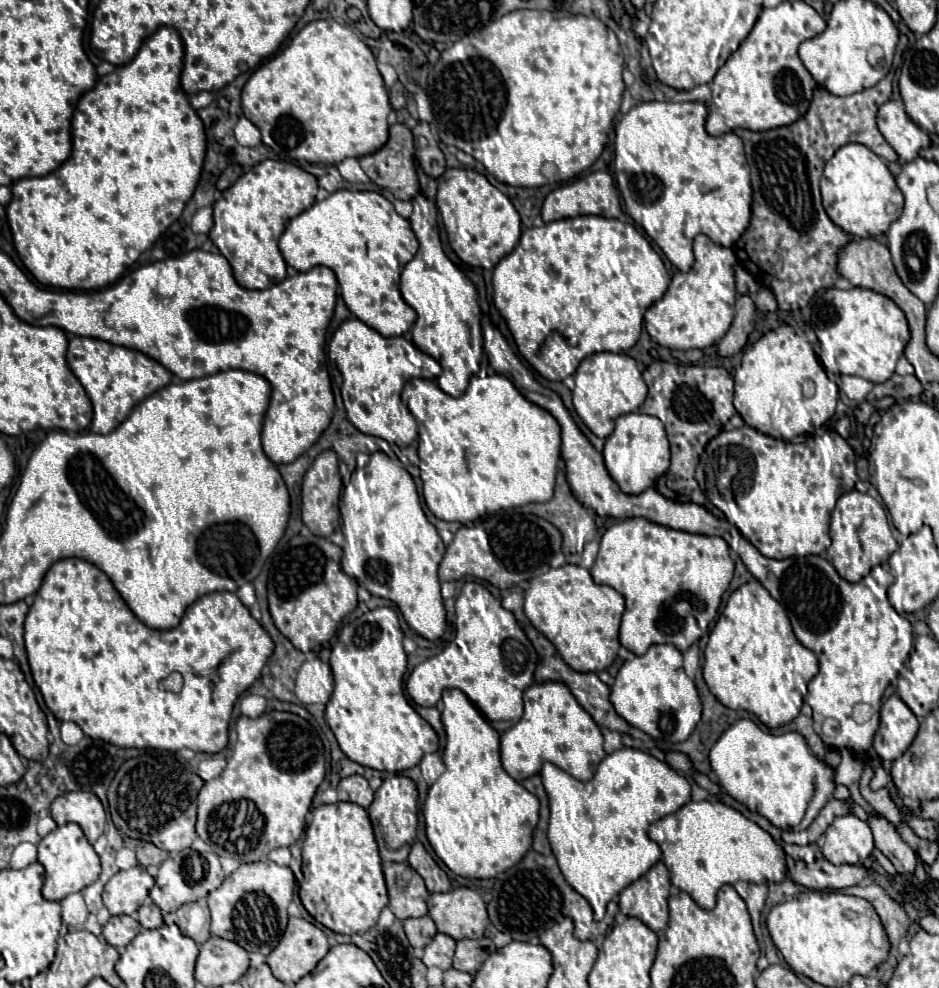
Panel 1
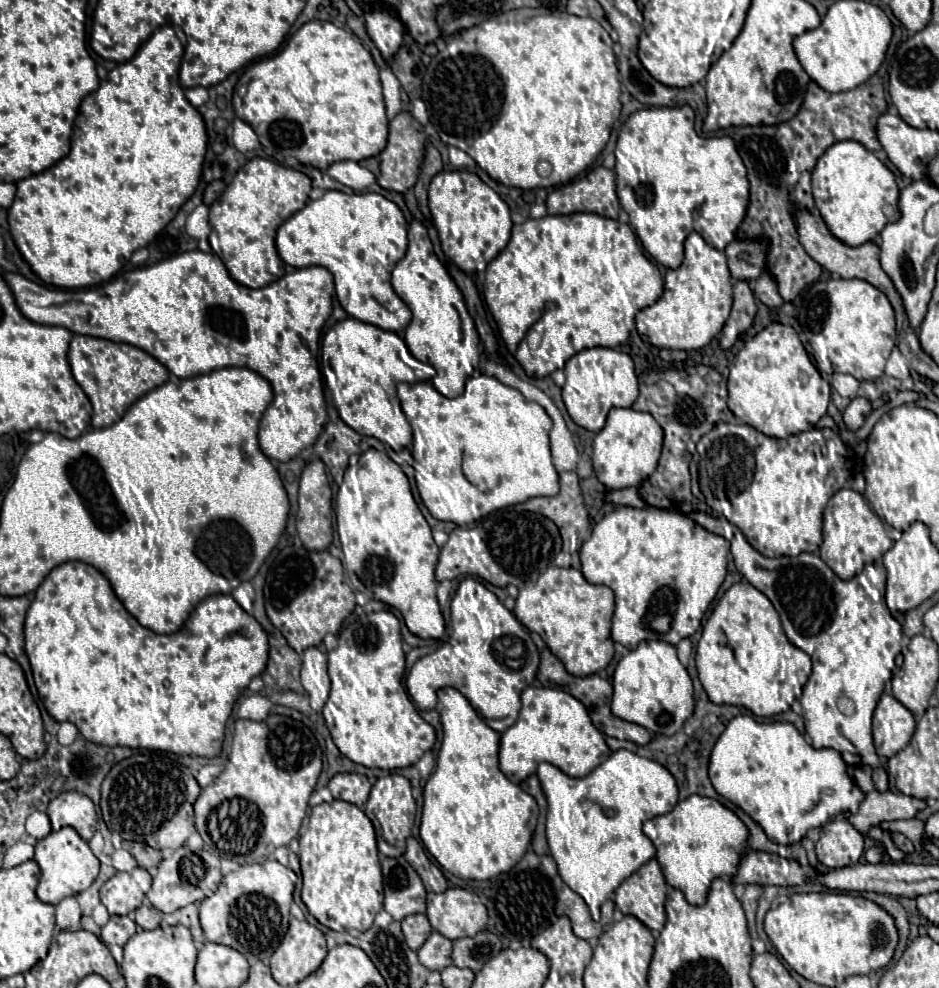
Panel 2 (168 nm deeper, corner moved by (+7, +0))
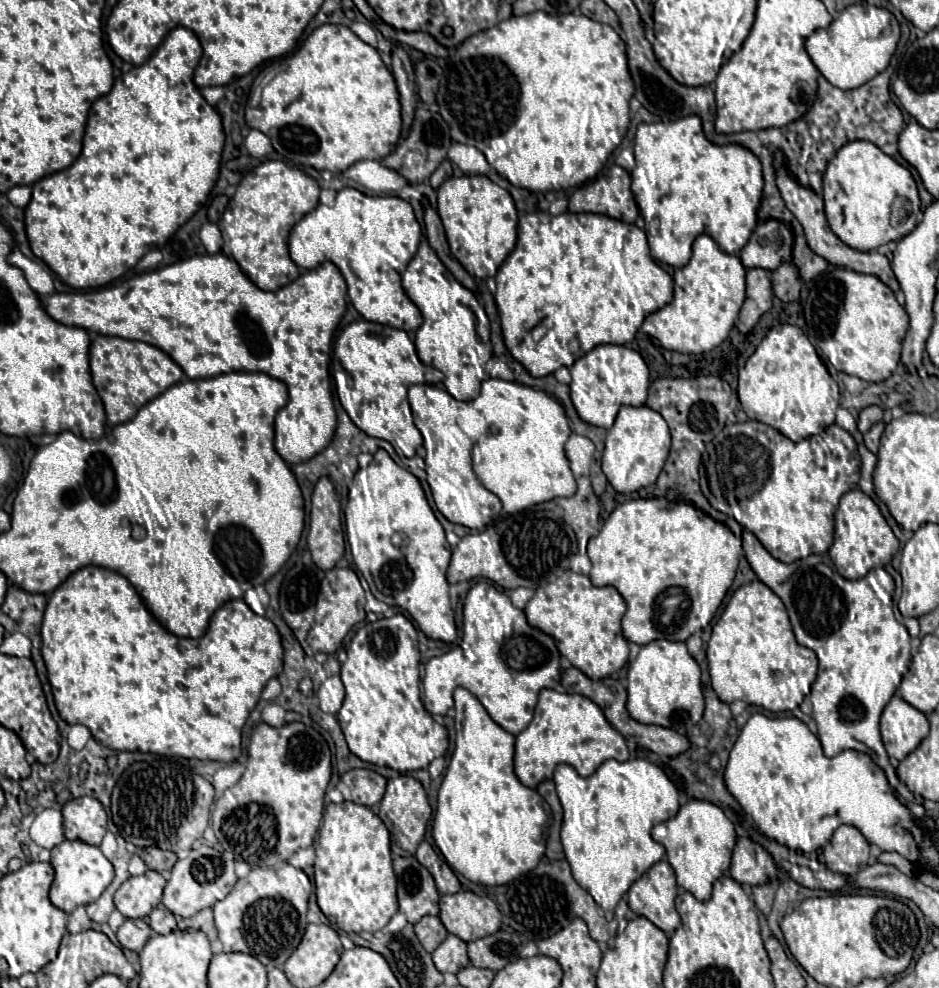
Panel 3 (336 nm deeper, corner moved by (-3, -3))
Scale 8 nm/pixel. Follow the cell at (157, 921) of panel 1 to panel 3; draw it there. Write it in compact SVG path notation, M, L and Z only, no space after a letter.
M158 906L150 912L148 916L148 926L156 932L156 934L170 934L174 928L176 928L176 922L174 922L174 916L164 908L164 906Z

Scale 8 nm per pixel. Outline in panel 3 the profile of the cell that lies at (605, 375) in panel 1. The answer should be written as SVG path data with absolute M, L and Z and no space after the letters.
M602 344L570 366L570 398L578 416L598 428L610 428L620 406L642 406L648 396L648 366L642 356L626 346Z

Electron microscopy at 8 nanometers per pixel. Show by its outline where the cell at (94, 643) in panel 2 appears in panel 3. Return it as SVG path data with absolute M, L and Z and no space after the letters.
M86 566L76 570L68 580L64 580L52 594L44 612L44 622L42 622L42 658L46 662L46 670L48 670L48 680L52 684L52 694L54 694L54 702L56 708L60 712L60 716L68 722L68 724L84 724L86 728L90 728L94 740L98 740L100 744L118 751L140 751L152 752L165 757L177 757L178 762L182 762L186 768L190 768L193 772L204 772L209 769L211 760L211 777L207 777L212 783L212 776L216 770L220 770L223 762L234 762L240 756L240 728L244 726L244 720L250 716L250 712L254 710L260 692L264 688L264 684L278 676L282 672L282 644L280 644L280 634L276 630L276 626L254 614L246 602L240 600L230 600L224 606L220 606L212 618L210 618L210 626L206 630L204 636L192 640L192 638L178 638L174 634L170 634L166 628L162 628L158 624L158 620L148 612L148 608L144 606L142 598L138 596L138 592L134 590L134 586L120 574L100 568L100 566Z

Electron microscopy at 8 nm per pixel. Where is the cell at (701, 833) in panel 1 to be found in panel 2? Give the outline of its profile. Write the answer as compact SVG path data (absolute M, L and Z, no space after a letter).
M692 795L680 801L670 813L646 821L644 833L656 847L656 859L666 881L680 889L692 905L704 905L712 879L732 875L748 839L746 825L730 809L700 795Z

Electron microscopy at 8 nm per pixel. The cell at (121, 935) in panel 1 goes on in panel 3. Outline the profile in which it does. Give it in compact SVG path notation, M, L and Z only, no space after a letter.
M126 920L118 932L116 932L116 938L120 942L120 946L128 948L128 950L134 950L134 952L140 952L142 946L146 944L146 940L150 938L150 926L144 922L144 920Z

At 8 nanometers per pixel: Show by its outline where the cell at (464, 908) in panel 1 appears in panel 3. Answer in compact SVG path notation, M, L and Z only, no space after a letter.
M460 890L440 896L440 920L450 934L470 942L498 932L502 912L488 896Z

